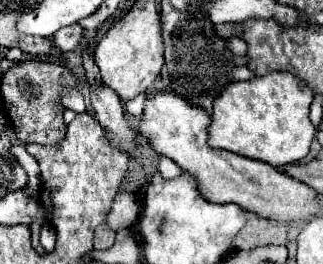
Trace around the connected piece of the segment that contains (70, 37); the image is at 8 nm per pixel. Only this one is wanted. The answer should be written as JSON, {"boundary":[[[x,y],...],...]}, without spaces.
{"boundary":[[[76,23],[76,25],[68,25],[66,29],[60,29],[54,35],[54,43],[56,47],[60,47],[62,51],[72,51],[84,37],[84,29]]]}

